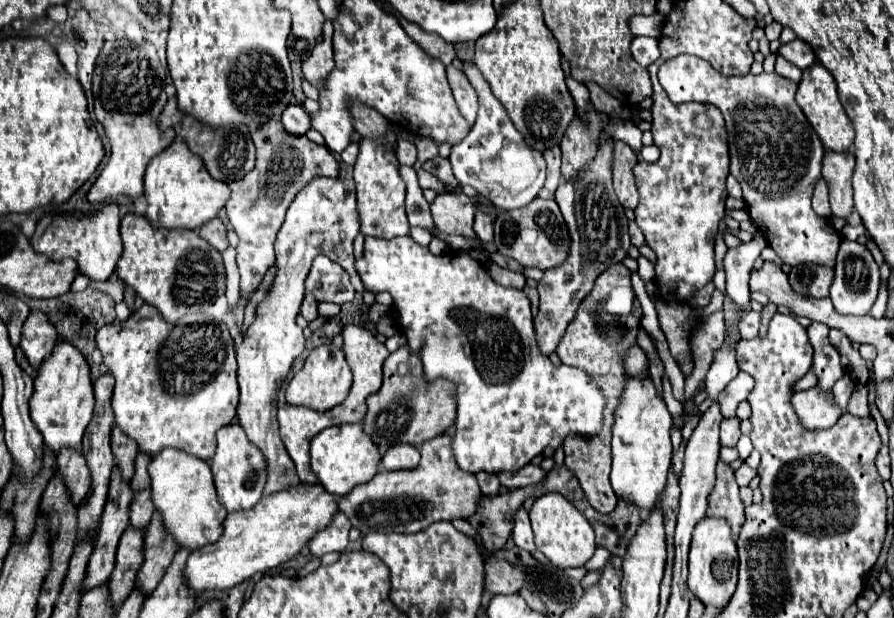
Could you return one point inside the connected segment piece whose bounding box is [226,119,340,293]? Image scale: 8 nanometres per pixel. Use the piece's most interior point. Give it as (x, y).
(285, 163)

